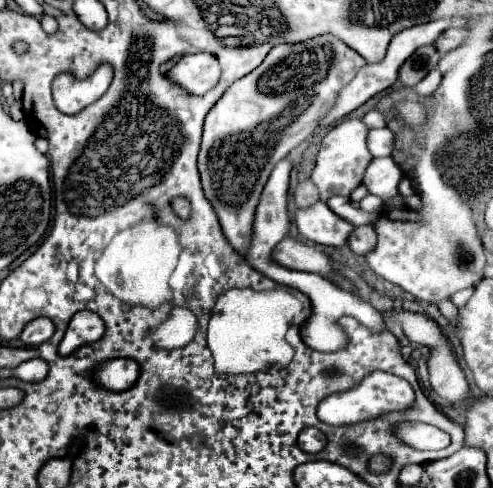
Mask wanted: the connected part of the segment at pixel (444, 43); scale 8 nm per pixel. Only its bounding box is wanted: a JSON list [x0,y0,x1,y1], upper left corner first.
[434,28,466,54]

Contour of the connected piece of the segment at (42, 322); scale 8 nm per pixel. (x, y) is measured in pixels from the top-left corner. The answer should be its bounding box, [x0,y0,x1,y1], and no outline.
[20,318,54,346]

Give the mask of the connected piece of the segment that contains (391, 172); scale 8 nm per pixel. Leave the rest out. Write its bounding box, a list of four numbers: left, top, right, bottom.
[362,156,404,208]

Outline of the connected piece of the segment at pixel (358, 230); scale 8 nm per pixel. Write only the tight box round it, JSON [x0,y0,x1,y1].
[348,226,376,254]

